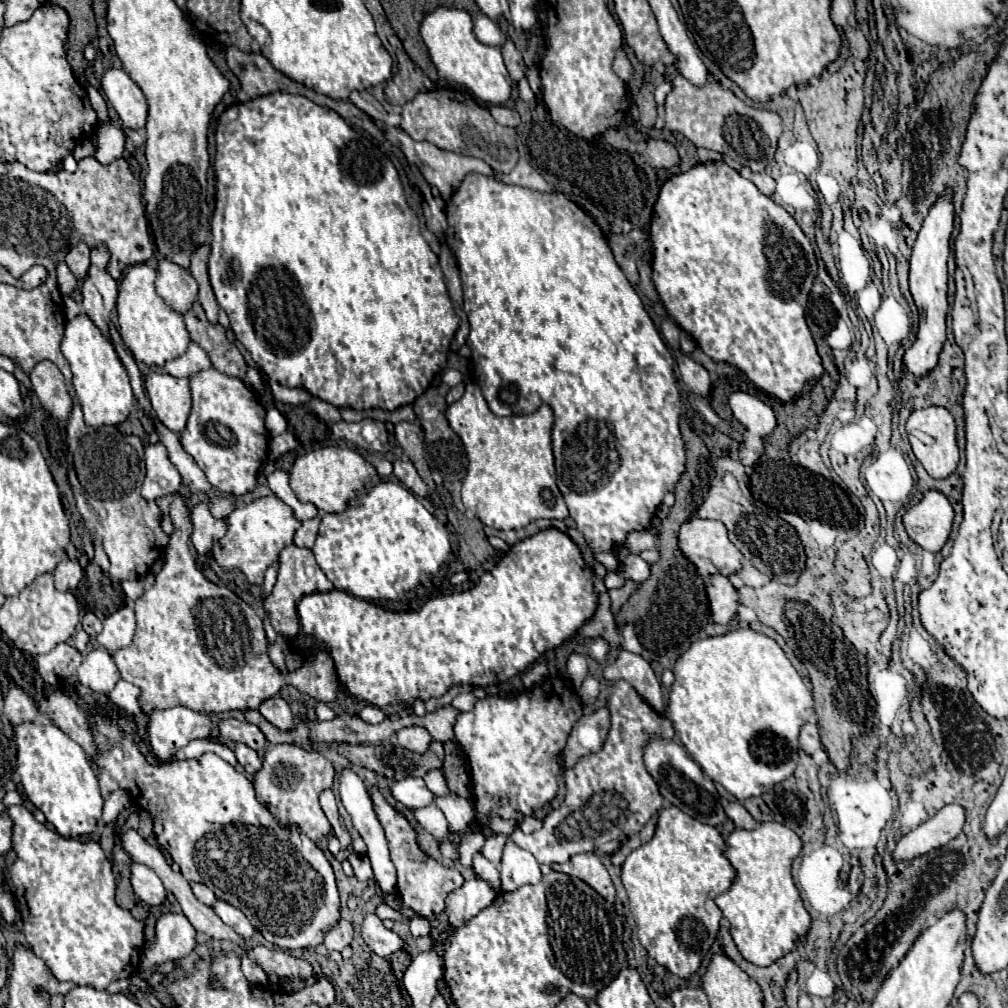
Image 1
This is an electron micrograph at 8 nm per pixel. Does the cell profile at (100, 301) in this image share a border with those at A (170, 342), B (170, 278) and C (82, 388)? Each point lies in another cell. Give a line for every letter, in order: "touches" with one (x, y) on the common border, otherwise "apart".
A: touches (115, 302)
B: apart
C: touches (94, 324)

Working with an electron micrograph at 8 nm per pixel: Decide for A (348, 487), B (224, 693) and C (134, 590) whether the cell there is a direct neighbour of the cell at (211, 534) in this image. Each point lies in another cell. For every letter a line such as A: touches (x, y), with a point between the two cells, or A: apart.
A: apart
B: touches (192, 526)
C: apart

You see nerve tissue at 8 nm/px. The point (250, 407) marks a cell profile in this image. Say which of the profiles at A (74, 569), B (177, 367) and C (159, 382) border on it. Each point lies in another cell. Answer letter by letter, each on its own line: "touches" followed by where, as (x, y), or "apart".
A: apart
B: touches (200, 371)
C: touches (190, 406)

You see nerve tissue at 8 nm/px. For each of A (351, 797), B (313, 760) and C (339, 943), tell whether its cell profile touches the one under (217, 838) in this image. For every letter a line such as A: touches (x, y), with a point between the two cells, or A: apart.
A: apart
B: touches (276, 819)
C: touches (329, 931)

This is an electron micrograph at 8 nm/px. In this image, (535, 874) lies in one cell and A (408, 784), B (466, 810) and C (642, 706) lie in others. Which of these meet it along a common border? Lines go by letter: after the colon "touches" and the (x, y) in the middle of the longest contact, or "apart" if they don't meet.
A: apart
B: apart
C: touches (527, 851)

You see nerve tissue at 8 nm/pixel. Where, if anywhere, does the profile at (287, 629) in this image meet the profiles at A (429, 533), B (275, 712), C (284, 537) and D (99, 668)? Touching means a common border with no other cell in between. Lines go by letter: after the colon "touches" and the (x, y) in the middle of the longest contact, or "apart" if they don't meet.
A: touches (321, 569)
B: apart
C: touches (281, 550)
D: apart

